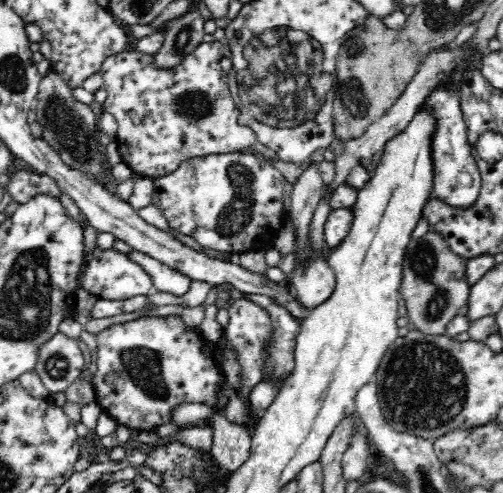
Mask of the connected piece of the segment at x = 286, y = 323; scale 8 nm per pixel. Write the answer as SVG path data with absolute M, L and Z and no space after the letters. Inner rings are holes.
M243 294L253 303L261 305L269 312L273 322L273 337L269 345L265 345L264 381L273 382L281 377L287 379L293 373L294 347L300 331L300 321L287 308L275 305L271 298L257 294Z

